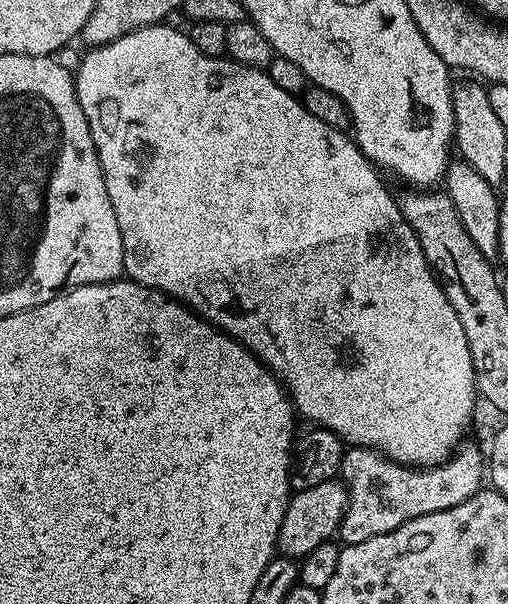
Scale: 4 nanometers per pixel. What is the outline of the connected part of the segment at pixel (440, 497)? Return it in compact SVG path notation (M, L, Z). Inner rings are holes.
M460 444L447 460L430 467L402 465L366 445L348 448L338 471L347 487L347 510L339 524L338 540L343 545L365 543L373 535L385 535L385 531L409 523L409 519L465 503L465 499L479 492L485 481L484 450L482 453L477 446L467 444Z

